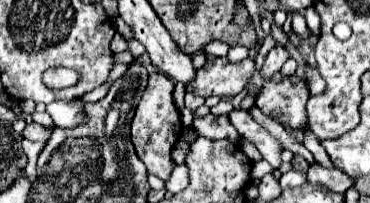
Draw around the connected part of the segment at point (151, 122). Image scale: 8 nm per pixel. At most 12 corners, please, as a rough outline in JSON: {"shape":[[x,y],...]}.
{"shape":[[151,73],[131,121],[147,171],[167,181],[183,131],[173,81]]}

